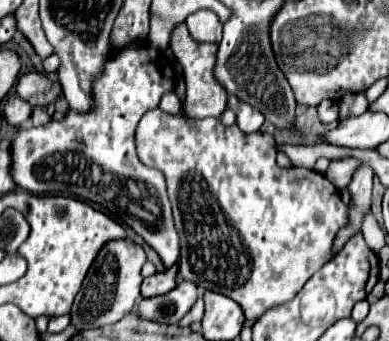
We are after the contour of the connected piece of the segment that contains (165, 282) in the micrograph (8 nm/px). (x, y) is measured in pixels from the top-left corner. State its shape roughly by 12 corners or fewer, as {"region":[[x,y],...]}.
{"region":[[177,267],[155,273],[141,283],[141,297],[175,289]]}

